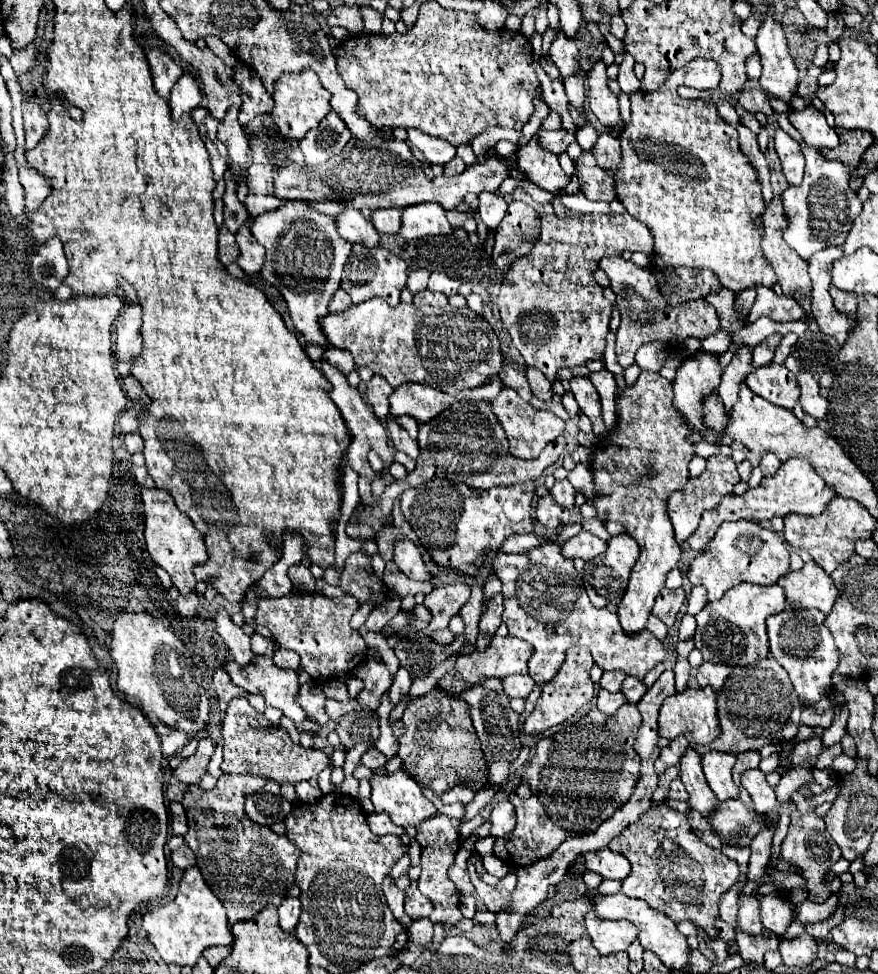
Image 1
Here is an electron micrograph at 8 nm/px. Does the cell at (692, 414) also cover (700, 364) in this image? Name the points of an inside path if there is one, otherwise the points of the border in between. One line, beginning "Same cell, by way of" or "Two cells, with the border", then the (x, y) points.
Same cell, by way of (699, 378)

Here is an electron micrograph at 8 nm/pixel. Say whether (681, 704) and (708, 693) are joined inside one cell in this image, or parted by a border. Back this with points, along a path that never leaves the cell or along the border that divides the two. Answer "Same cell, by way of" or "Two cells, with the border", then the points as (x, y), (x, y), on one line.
Same cell, by way of (701, 706)

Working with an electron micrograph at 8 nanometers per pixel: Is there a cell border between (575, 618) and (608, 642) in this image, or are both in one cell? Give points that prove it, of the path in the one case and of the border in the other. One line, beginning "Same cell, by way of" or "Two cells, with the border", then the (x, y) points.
Same cell, by way of (592, 629)

